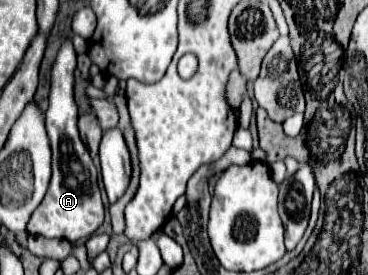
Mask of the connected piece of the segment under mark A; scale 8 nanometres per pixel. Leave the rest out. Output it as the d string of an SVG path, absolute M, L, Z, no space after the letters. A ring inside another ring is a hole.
M66 39L58 49L58 55L50 73L50 97L46 109L46 133L52 147L52 181L44 201L36 207L28 221L28 233L42 237L60 237L78 241L92 235L104 221L104 205L98 189L98 171L84 149L78 135L78 107L74 103L74 69L76 53L72 41Z

